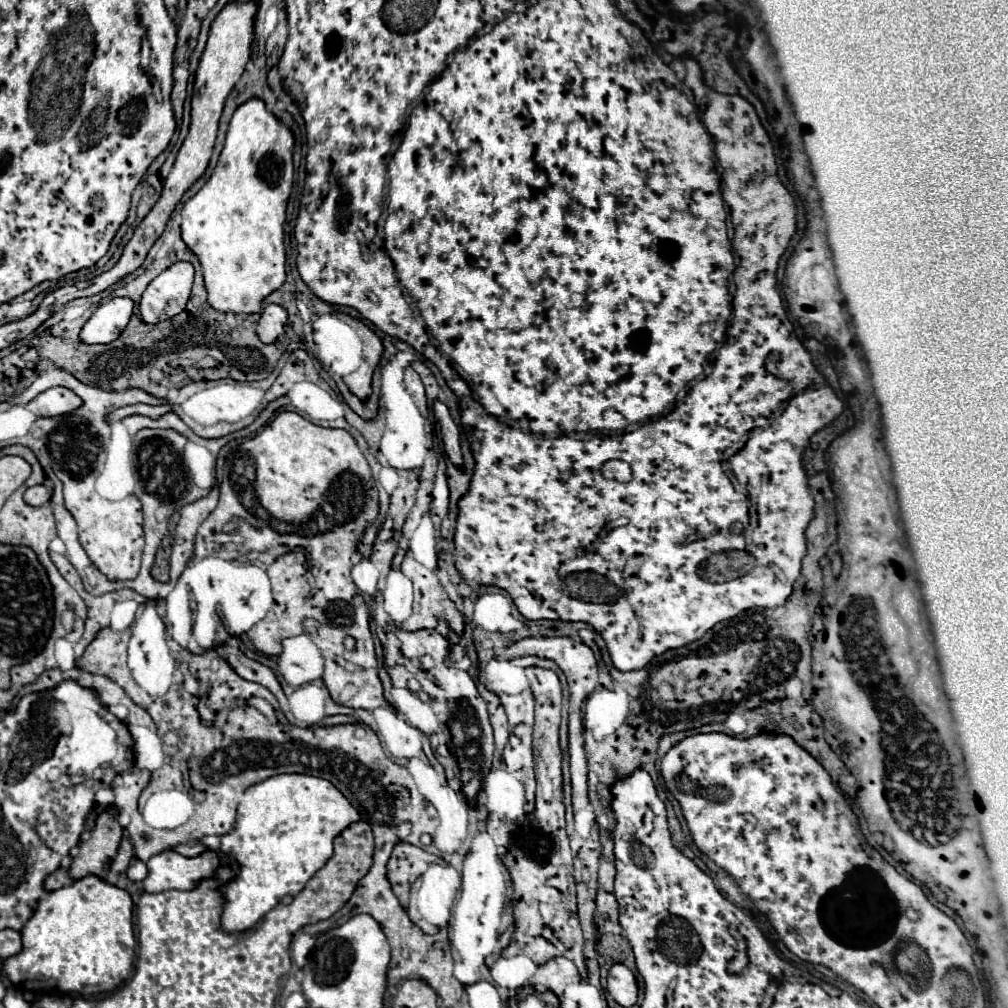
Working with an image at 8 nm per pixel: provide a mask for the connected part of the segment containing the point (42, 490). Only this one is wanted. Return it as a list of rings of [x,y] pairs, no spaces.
[[[39,484],[39,486],[31,486],[31,488],[27,488],[23,498],[25,498],[25,502],[31,504],[31,506],[43,506],[43,504],[47,504],[47,502],[51,500],[51,492],[53,492],[51,488]]]

